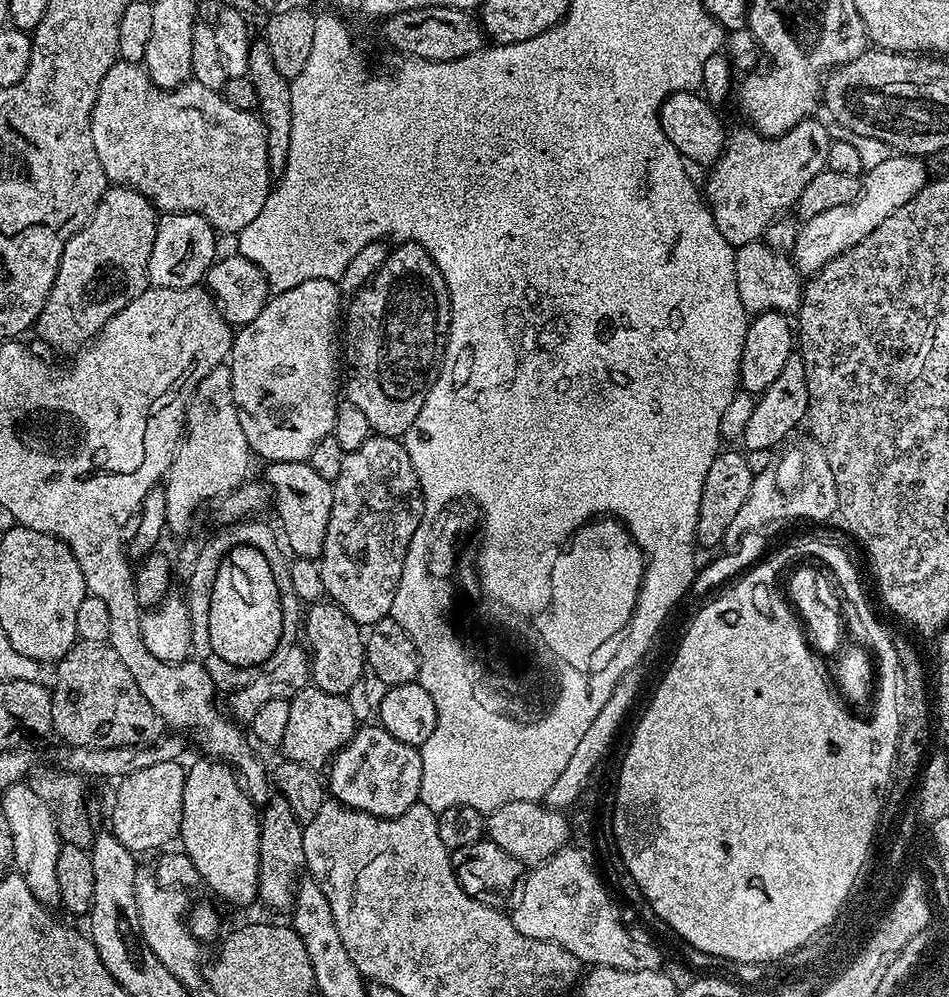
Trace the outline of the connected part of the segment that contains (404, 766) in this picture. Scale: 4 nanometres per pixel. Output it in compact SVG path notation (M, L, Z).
M373 726L373 728L357 727L355 734L350 738L350 742L342 751L337 752L332 757L327 772L326 788L331 799L346 805L347 808L353 808L359 812L368 812L371 816L378 818L392 820L395 816L406 814L406 810L410 810L410 806L417 804L420 798L420 787L422 786L420 749L410 746L406 742L398 742L398 738L394 738L394 734L390 734L386 729L379 726Z

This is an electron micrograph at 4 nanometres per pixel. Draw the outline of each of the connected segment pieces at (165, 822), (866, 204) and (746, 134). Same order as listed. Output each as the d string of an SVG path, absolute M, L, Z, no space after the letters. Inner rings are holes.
M171 760L170 762L158 762L155 766L146 766L146 770L136 770L130 773L125 780L119 781L115 785L116 797L112 800L112 825L110 831L112 835L137 854L143 852L152 852L155 848L164 850L169 847L168 844L177 839L182 826L182 790L184 789L185 765L180 760Z
M893 154L890 158L886 158L886 162L867 169L860 185L860 197L854 202L850 202L846 206L830 206L830 210L824 211L823 214L814 214L814 218L803 221L799 225L797 241L794 242L794 248L790 253L790 259L796 265L797 272L801 274L820 272L822 266L826 266L826 262L830 262L841 256L846 250L858 246L858 242L862 242L862 238L866 238L866 234L874 234L874 230L878 226L882 226L882 222L886 222L886 218L890 218L890 214L894 214L894 210L906 206L906 202L910 202L910 198L914 198L914 194L921 192L924 185L929 183L930 175L928 176L928 168L924 164L927 163L919 156Z
M816 119L798 122L781 136L761 136L748 126L733 136L731 133L724 155L709 171L713 172L708 176L708 192L706 188L706 203L726 242L739 246L760 240L775 220L795 209L810 178L824 171L830 137L828 124Z

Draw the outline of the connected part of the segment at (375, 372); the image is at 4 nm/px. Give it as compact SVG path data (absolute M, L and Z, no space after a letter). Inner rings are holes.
M400 242L389 251L386 262L378 270L378 274L374 274L372 281L355 293L351 300L352 305L349 308L347 305L346 315L342 320L342 356L346 361L346 388L348 384L346 398L350 402L354 402L354 406L358 406L358 410L362 410L362 414L366 414L366 422L370 422L375 435L403 438L410 430L410 426L414 426L414 418L418 418L418 414L430 394L432 383L434 383L436 376L440 372L440 364L444 361L444 347L448 345L448 324L452 321L452 307L450 306L448 287L434 262L434 258L430 258L430 254L426 254L426 250L422 250L422 246L411 242Z

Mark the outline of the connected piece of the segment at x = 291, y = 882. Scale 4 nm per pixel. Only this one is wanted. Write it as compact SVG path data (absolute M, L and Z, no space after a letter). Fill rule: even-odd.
M281 794L269 795L268 803L263 805L262 811L259 813L259 818L259 899L261 901L265 900L268 904L285 904L285 906L291 906L296 902L296 889L302 879L302 873L305 871L304 851L302 850L304 825L295 816L289 802Z

